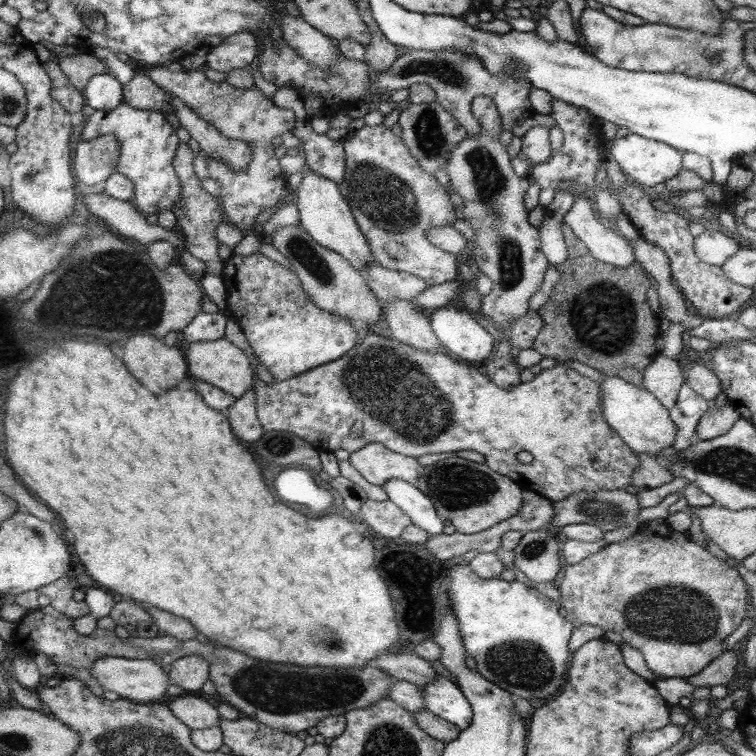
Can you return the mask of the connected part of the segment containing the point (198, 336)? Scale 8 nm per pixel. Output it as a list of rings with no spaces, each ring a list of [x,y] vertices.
[[[222,309],[218,312],[200,311],[182,330],[182,334],[190,343],[198,340],[216,340],[225,336],[226,321]]]

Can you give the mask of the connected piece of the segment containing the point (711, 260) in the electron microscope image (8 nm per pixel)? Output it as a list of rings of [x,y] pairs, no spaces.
[[[712,225],[695,238],[693,250],[702,262],[721,267],[739,250],[739,246],[734,239],[728,238]]]

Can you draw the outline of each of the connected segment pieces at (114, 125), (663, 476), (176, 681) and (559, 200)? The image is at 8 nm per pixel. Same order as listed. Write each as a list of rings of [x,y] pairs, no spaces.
[[[122,102],[114,110],[93,110],[82,130],[81,138],[83,141],[90,141],[108,134],[112,134],[119,143],[117,169],[132,180],[134,206],[146,216],[158,214],[164,209],[172,210],[172,205],[176,205],[176,201],[180,199],[180,181],[172,167],[172,159],[179,144],[177,130],[160,112],[139,110]]]
[[[638,453],[638,462],[640,465],[636,467],[636,472],[632,473],[632,490],[656,488],[672,482],[674,476],[661,466],[654,456]]]
[[[189,655],[178,658],[167,667],[170,684],[181,686],[186,693],[201,690],[208,680],[210,664],[202,656]]]
[[[556,190],[553,201],[545,208],[544,221],[539,228],[541,250],[550,265],[556,266],[567,257],[567,245],[563,238],[564,215],[574,204],[577,195],[570,191]]]

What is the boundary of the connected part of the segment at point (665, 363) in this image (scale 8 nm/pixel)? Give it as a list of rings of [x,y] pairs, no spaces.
[[[657,353],[644,369],[643,388],[670,410],[674,408],[679,390],[685,384],[683,374],[676,359]]]

